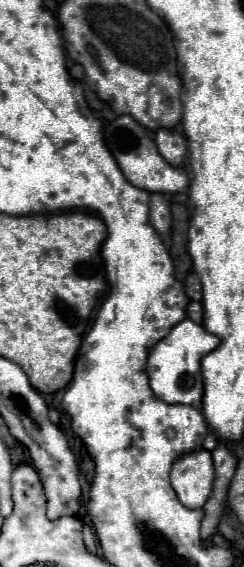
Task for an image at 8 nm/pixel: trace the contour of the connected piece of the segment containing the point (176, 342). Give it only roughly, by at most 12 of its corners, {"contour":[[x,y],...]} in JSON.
{"contour":[[190,318],[148,356],[154,394],[202,406],[202,358],[220,338]]}

